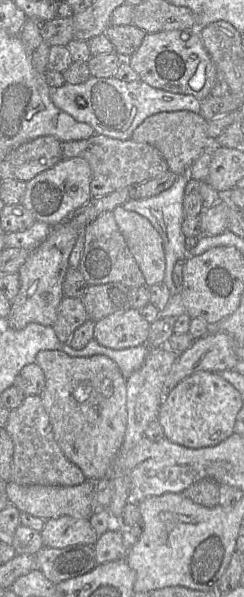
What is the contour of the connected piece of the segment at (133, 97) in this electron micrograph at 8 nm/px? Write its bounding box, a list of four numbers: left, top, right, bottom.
[51,76,201,140]

